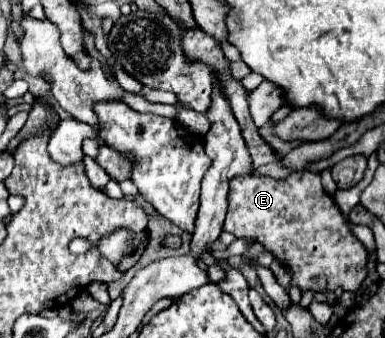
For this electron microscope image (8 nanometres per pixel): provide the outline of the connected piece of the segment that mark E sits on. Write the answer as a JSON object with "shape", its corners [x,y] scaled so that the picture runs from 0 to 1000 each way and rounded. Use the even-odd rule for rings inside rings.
{"shape":[[[610,524],[595,553],[595,618],[579,683],[678,719],[730,784],[756,796],[756,843],[782,867],[855,867],[875,849],[927,861],[953,820],[958,754],[943,719],[912,689],[865,583],[834,571],[834,559],[839,553],[813,547],[813,536],[740,547],[740,536],[704,524]],[[823,571],[834,571],[834,583],[823,583]],[[823,630],[834,630],[834,654],[823,654]]]}

